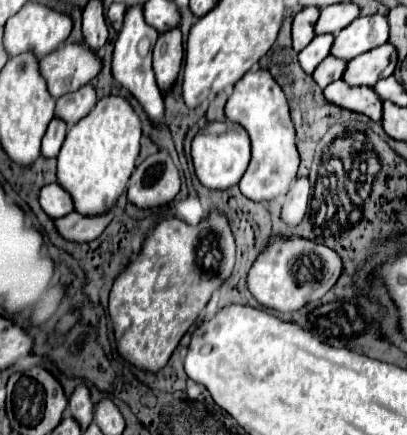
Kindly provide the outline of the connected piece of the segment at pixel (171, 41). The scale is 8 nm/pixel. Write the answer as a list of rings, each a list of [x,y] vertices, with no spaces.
[[[173,28],[159,36],[153,50],[153,72],[161,94],[165,96],[177,82],[183,62],[183,42],[179,28]]]

